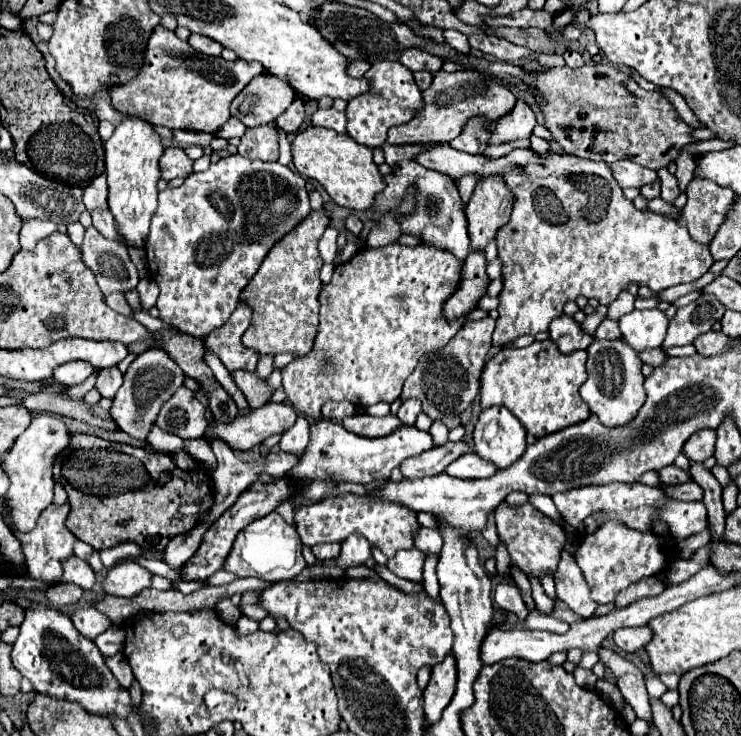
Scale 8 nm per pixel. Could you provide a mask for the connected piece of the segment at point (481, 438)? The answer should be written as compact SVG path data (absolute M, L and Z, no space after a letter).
M504 406L482 410L474 428L476 452L496 464L498 470L512 466L526 452L526 430Z

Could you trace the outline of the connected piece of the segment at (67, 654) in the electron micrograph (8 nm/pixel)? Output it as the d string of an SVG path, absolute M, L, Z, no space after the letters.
M32 602L32 606L26 610L18 640L12 646L12 664L24 678L32 682L34 690L40 694L46 694L54 700L76 702L88 714L104 718L118 716L128 720L132 710L130 690L114 678L96 644L80 636L72 620L48 602Z

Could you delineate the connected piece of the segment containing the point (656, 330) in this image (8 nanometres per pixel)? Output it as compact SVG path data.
M634 310L630 314L624 314L618 324L622 338L638 352L648 348L660 348L666 330L668 330L668 318L662 310Z

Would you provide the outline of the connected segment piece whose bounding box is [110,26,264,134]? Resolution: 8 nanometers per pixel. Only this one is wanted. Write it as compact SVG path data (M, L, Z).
M162 26L152 32L144 58L144 68L136 80L130 80L128 84L116 84L116 88L112 88L110 96L114 108L122 114L136 114L154 120L156 126L212 134L228 120L226 112L230 102L244 90L244 86L252 82L254 76L264 72L260 62L226 62L220 56L200 56L198 52L192 52L186 42L178 40L174 32L164 30Z

